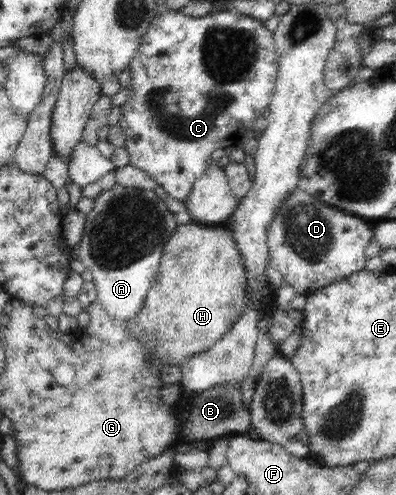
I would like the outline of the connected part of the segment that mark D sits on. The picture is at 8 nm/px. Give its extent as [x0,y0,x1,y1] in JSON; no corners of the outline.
[266,188,374,296]

